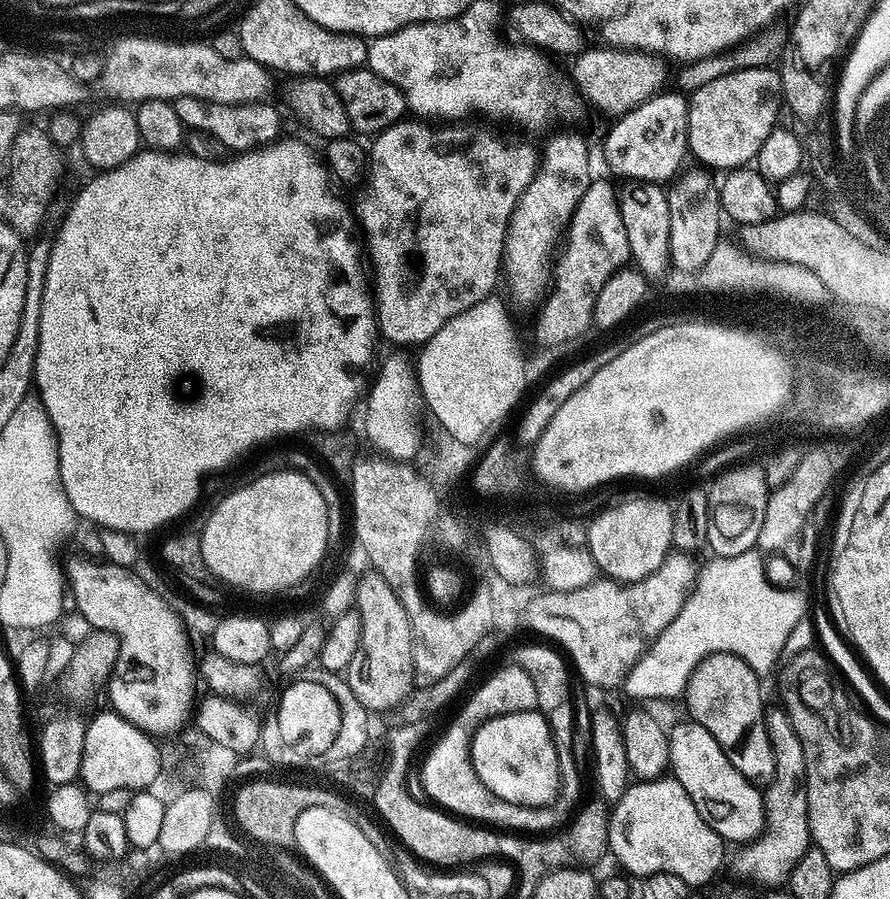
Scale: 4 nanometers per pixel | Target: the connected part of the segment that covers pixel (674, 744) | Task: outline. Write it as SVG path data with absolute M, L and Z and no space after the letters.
M695 722L676 724L668 732L670 746L671 775L690 794L698 814L726 842L732 840L736 846L743 846L761 835L766 828L764 816L764 797L757 785L751 784L746 777L734 770L734 762L726 758L722 746L714 742L714 734L706 726Z

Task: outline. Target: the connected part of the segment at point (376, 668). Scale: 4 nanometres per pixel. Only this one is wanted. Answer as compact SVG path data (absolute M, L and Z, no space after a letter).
M368 570L356 581L354 611L362 620L362 640L346 673L350 690L369 713L384 712L387 708L399 709L412 691L416 676L412 665L410 618L406 610L402 610L402 602L390 582L374 570Z

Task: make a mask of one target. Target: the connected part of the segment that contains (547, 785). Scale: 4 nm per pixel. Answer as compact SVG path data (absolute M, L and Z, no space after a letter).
M538 710L496 716L481 724L472 735L472 765L494 795L524 808L543 808L560 794L558 754L548 719Z

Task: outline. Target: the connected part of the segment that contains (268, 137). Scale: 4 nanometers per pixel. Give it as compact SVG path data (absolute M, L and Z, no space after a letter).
M183 96L174 101L176 105L176 113L178 118L184 124L185 129L192 132L205 132L214 138L218 138L218 142L222 142L222 146L226 146L229 153L239 154L242 152L255 152L257 149L264 148L281 139L280 133L280 112L272 105L272 102L261 102L258 104L219 104L218 102L206 102L202 98L190 98Z

